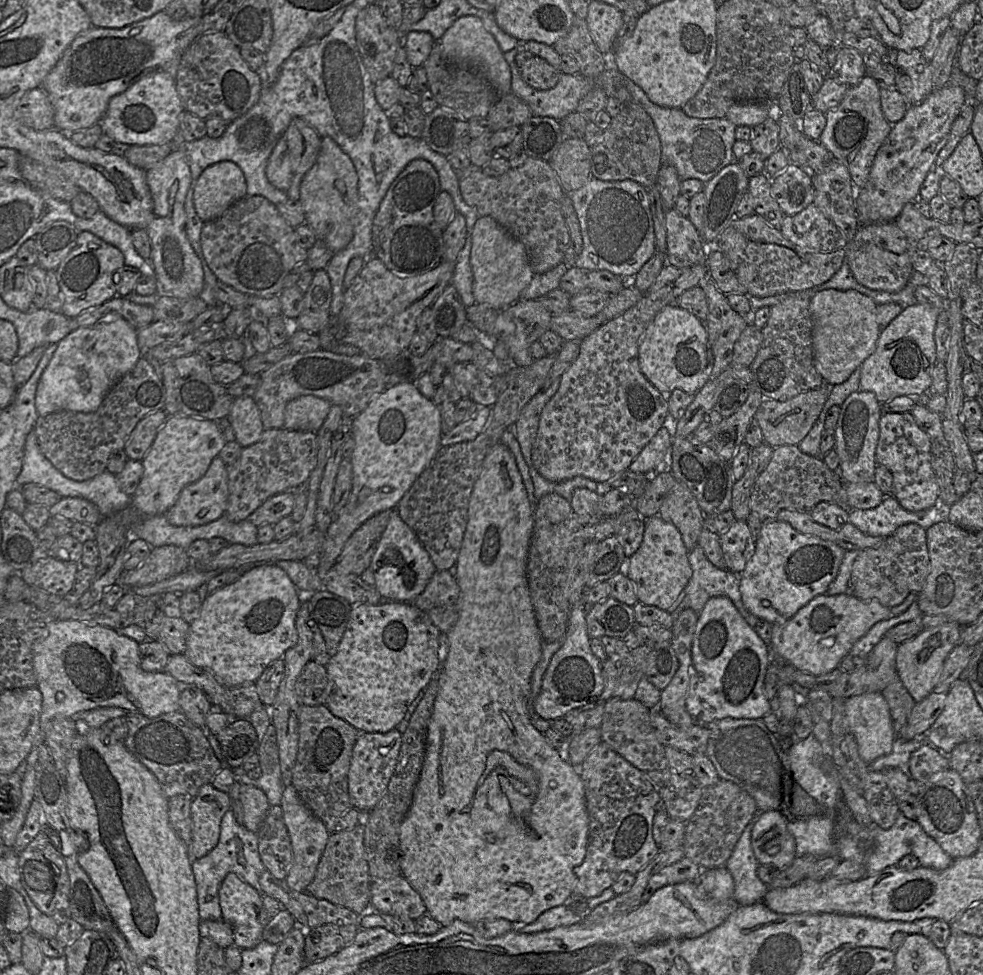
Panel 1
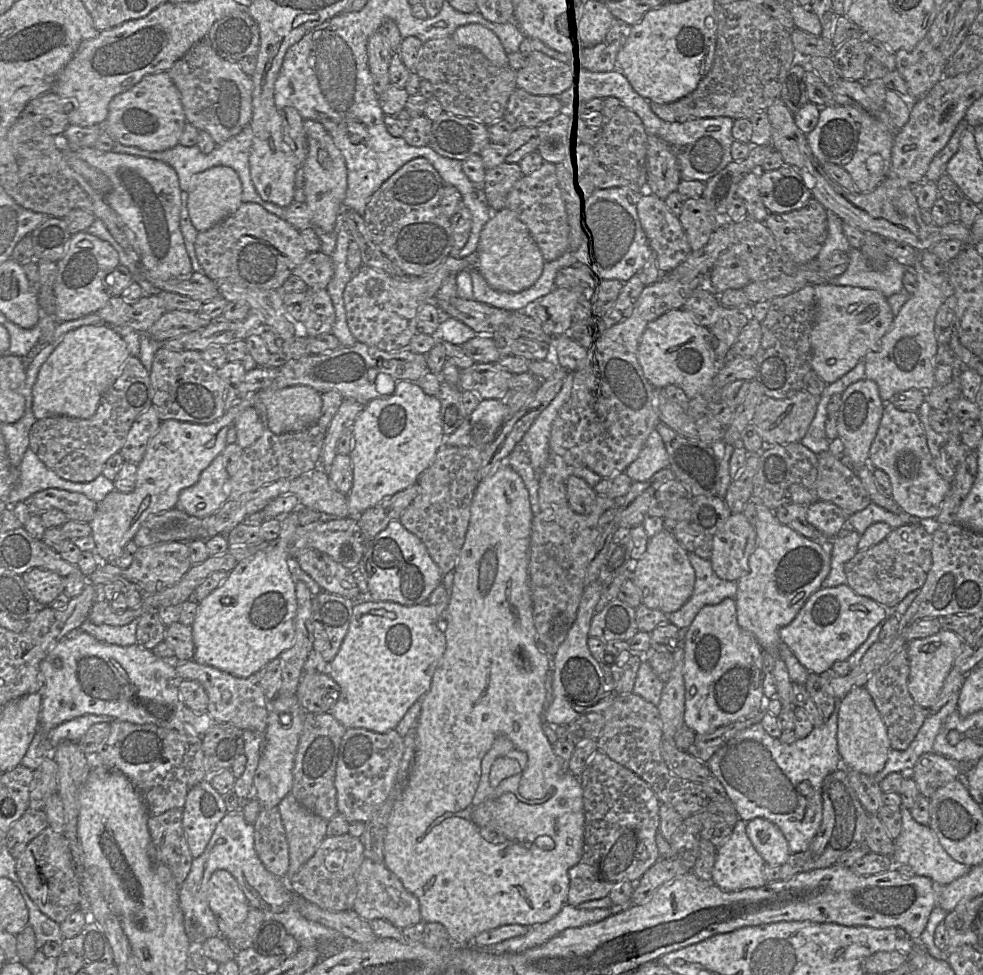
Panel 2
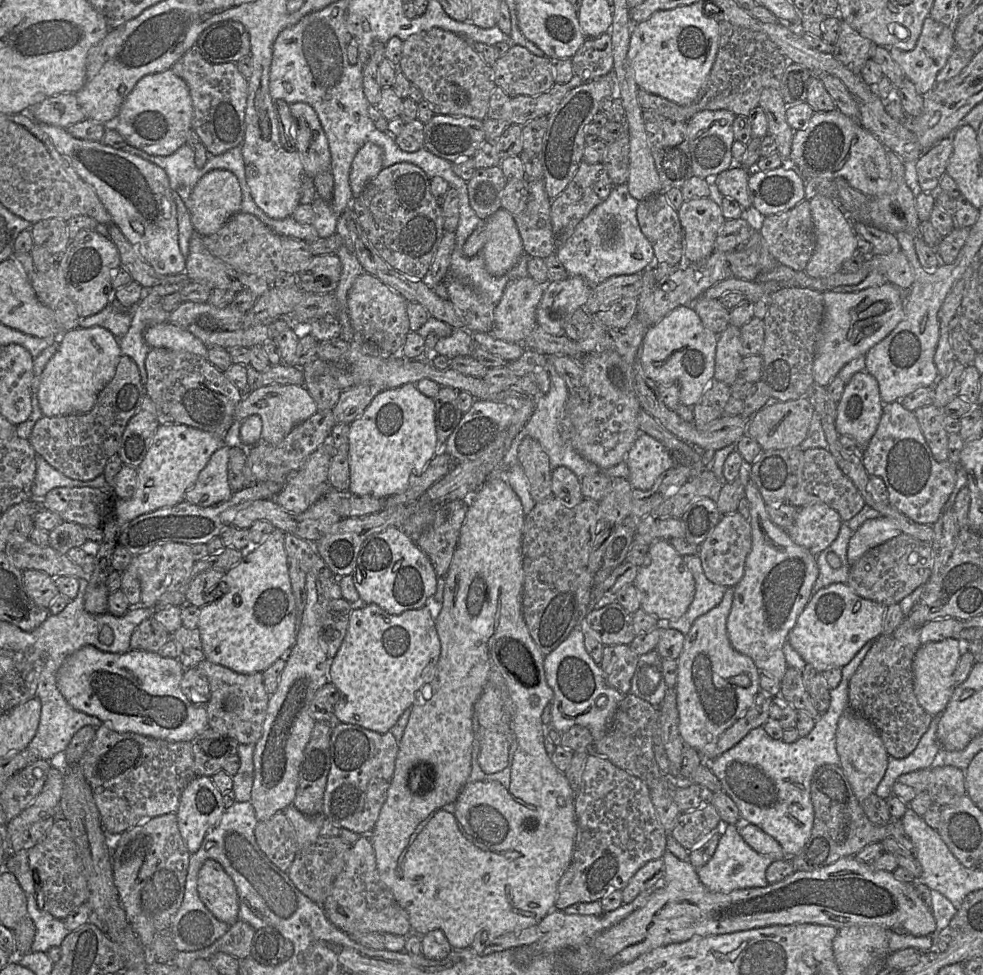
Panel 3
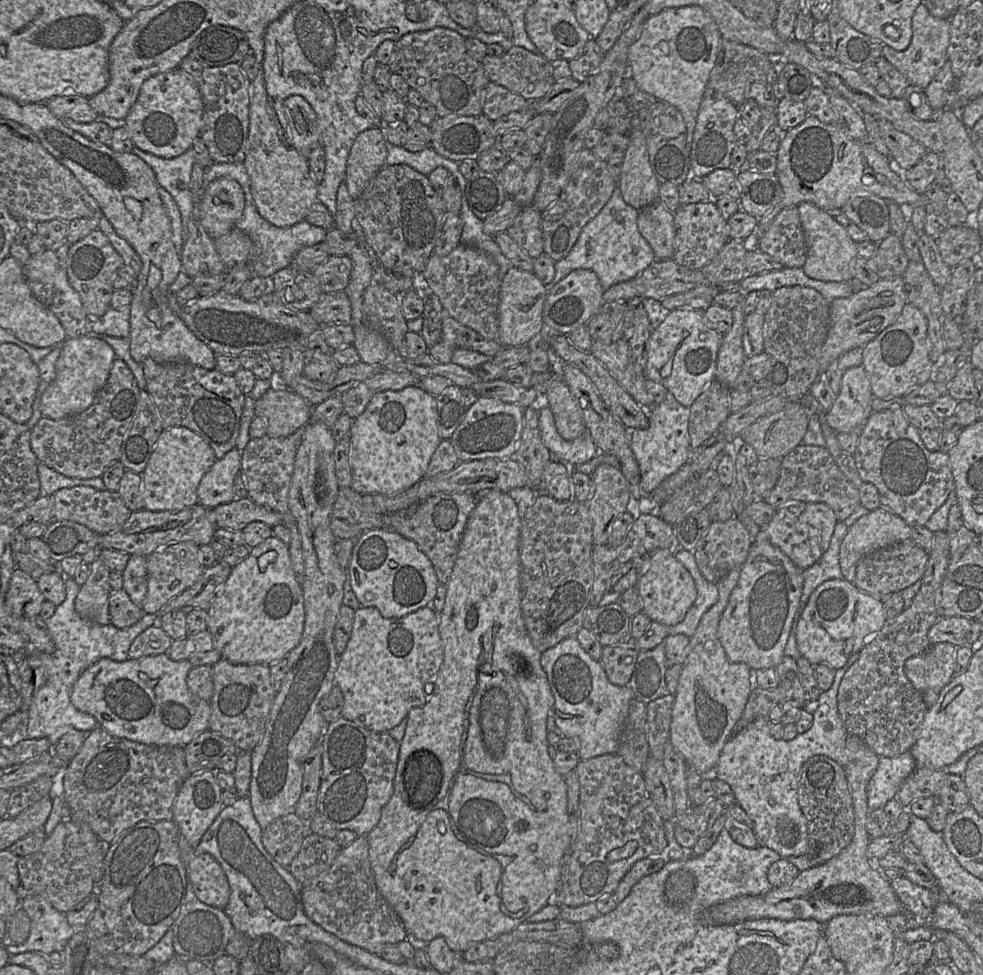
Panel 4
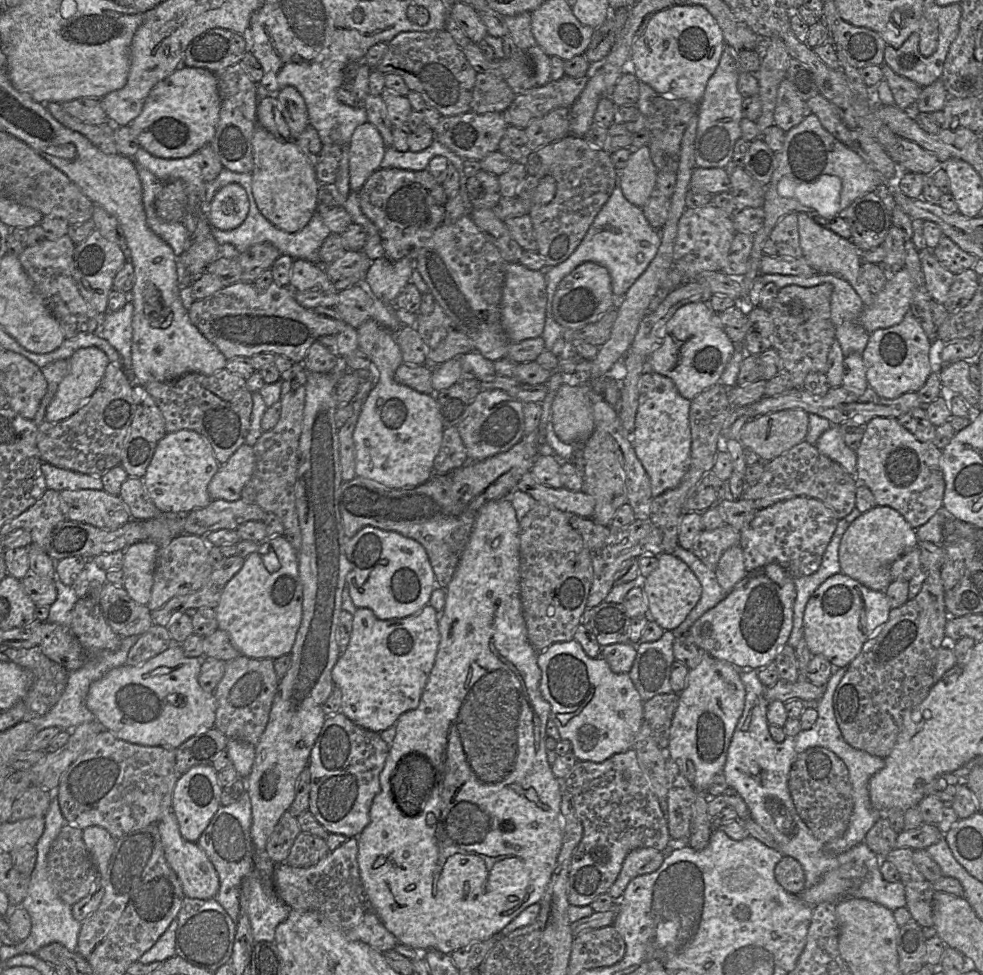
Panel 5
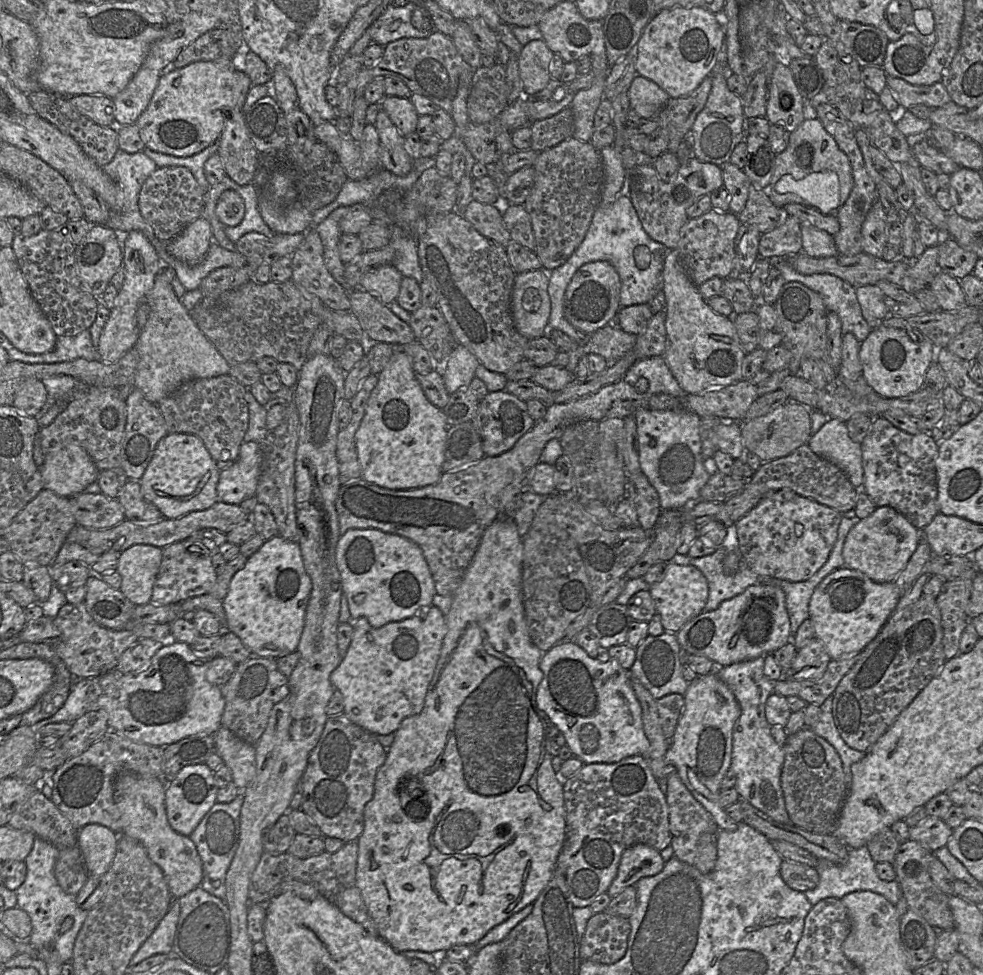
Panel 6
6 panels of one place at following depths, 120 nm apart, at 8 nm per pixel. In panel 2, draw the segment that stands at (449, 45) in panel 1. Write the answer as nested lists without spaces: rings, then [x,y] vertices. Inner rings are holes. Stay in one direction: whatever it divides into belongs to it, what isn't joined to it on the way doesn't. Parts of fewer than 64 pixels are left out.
[[[471,23],[458,27],[451,35],[453,40],[462,46],[470,47],[481,52],[496,66],[507,66],[507,54],[496,35],[481,26]]]

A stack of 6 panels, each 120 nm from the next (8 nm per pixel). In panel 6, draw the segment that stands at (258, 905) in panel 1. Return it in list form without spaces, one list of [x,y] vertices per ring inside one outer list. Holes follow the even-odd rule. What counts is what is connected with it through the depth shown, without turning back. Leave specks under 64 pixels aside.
[[[122,772],[114,783],[114,801],[120,811],[119,835],[136,839],[145,847],[151,861],[161,868],[174,898],[178,899],[200,887],[203,878],[201,858],[190,837],[177,833],[169,824],[165,807],[165,784],[156,777],[143,777],[133,772]]]

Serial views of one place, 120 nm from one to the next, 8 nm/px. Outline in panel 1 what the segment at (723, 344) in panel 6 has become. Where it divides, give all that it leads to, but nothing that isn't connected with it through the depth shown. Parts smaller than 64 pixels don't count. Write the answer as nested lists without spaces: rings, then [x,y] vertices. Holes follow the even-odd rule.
[[[676,304],[666,305],[655,315],[640,341],[640,370],[664,396],[675,389],[696,394],[709,381],[712,371],[707,363],[707,342],[707,330],[695,315]]]

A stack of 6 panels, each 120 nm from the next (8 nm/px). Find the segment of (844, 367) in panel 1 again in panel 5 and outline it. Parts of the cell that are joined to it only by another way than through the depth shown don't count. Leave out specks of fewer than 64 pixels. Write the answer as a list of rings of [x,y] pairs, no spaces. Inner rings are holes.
[[[906,268],[889,273],[884,288],[874,295],[873,303],[864,307],[861,315],[861,324],[868,333],[878,329],[885,329],[899,324],[910,312],[911,300],[914,294],[914,281]]]

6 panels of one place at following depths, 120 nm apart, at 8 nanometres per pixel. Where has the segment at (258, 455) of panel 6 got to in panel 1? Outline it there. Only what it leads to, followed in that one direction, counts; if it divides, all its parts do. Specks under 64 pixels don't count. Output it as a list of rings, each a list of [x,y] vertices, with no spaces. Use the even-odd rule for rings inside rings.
[[[215,457],[199,480],[182,489],[176,503],[165,513],[168,522],[174,526],[200,526],[224,515],[229,497],[226,466],[220,457]]]

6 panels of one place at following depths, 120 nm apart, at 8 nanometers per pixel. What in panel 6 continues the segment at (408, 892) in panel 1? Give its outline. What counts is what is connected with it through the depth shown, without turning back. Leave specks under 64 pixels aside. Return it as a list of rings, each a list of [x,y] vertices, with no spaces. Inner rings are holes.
[[[355,841],[344,843],[336,852],[323,851],[306,859],[297,858],[288,852],[264,851],[254,870],[249,885],[249,904],[267,903],[275,890],[283,883],[297,880],[315,888],[324,898],[335,905],[344,915],[360,924],[369,934],[379,937],[379,931],[363,902],[356,884],[358,847]]]

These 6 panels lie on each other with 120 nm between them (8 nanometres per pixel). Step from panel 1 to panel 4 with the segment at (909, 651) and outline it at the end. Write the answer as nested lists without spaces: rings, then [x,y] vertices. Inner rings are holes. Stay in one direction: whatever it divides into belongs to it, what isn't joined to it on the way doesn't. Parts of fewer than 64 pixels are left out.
[[[939,642],[924,653],[906,660],[904,671],[922,694],[927,708],[937,702],[942,689],[958,672],[957,648],[950,642]]]

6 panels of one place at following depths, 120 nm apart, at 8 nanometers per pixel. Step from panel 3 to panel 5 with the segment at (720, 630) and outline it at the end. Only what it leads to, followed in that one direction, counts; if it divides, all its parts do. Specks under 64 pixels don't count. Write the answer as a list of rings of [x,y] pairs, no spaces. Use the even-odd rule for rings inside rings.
[[[732,546],[722,554],[715,574],[719,585],[727,593],[746,576],[744,555],[740,546]],[[706,652],[698,666],[689,670],[686,685],[679,693],[666,750],[667,758],[677,763],[698,793],[706,793],[713,777],[723,771],[736,724],[743,713],[745,695],[740,670]]]

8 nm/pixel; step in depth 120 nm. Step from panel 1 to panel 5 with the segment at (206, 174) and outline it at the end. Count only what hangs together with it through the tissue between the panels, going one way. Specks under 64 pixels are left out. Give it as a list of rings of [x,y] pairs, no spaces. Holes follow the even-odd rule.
[[[229,183],[214,194],[207,220],[214,228],[233,230],[245,220],[248,210],[249,200],[244,188],[237,183]]]

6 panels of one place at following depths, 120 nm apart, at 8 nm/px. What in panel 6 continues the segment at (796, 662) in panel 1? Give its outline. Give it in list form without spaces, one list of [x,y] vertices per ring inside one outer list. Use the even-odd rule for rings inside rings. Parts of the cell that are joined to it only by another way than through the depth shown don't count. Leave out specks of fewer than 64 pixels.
[[[841,567],[828,574],[816,587],[809,603],[809,619],[815,629],[815,638],[821,641],[831,659],[838,660],[858,655],[877,636],[895,611],[901,592],[894,582],[876,583],[864,573]]]

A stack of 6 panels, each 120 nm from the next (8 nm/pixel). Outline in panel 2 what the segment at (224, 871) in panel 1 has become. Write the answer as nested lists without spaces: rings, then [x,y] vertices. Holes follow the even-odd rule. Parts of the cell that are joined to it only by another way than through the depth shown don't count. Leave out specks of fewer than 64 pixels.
[[[234,810],[228,811],[217,824],[204,852],[193,858],[190,872],[179,888],[184,930],[192,946],[200,946],[207,939],[220,936],[217,920],[207,900],[208,882],[216,870],[227,870],[236,879],[250,908],[263,911],[266,920],[281,923],[300,948],[315,948],[324,958],[339,952],[349,942],[338,931],[310,921],[299,912],[295,904],[295,893],[287,880],[275,877],[260,860],[254,844],[253,824],[245,820],[243,810]]]

